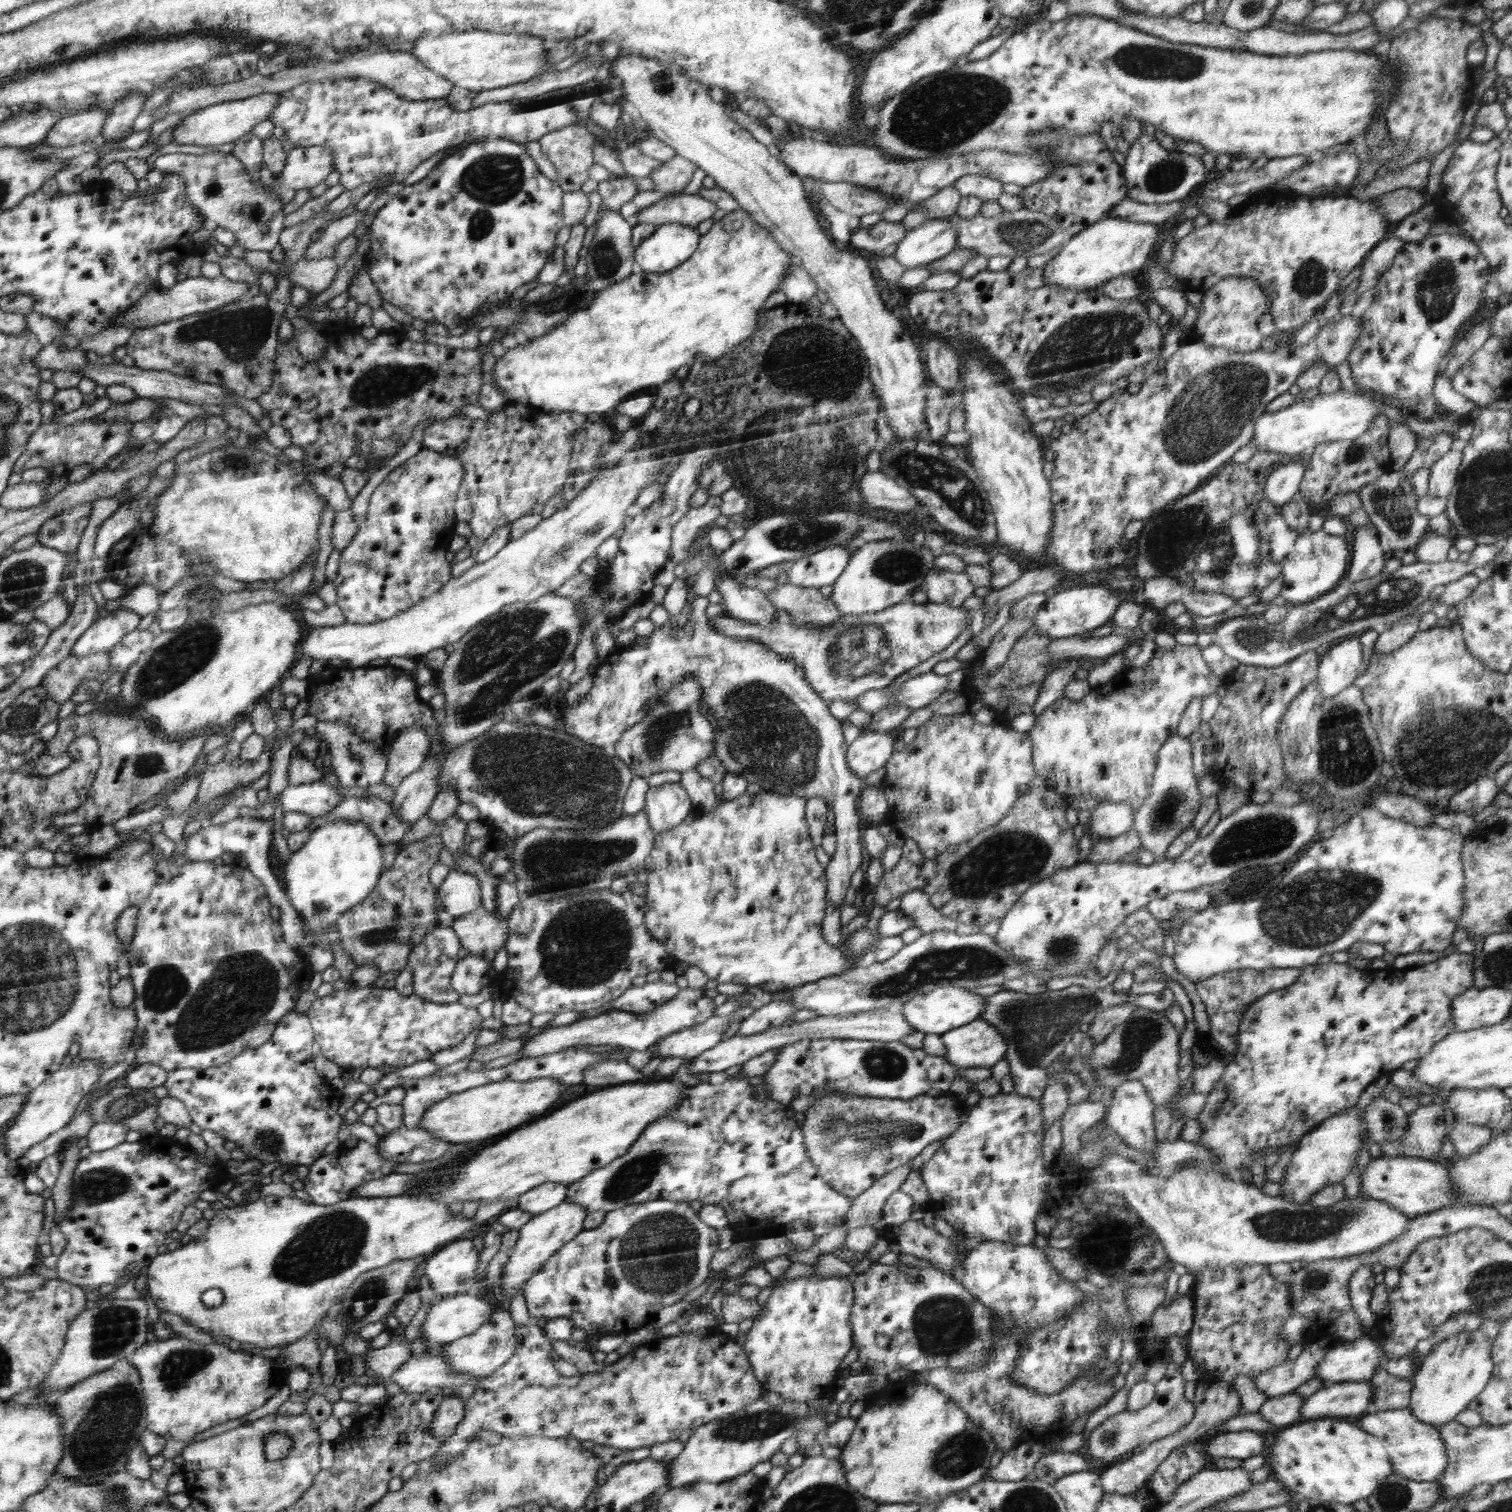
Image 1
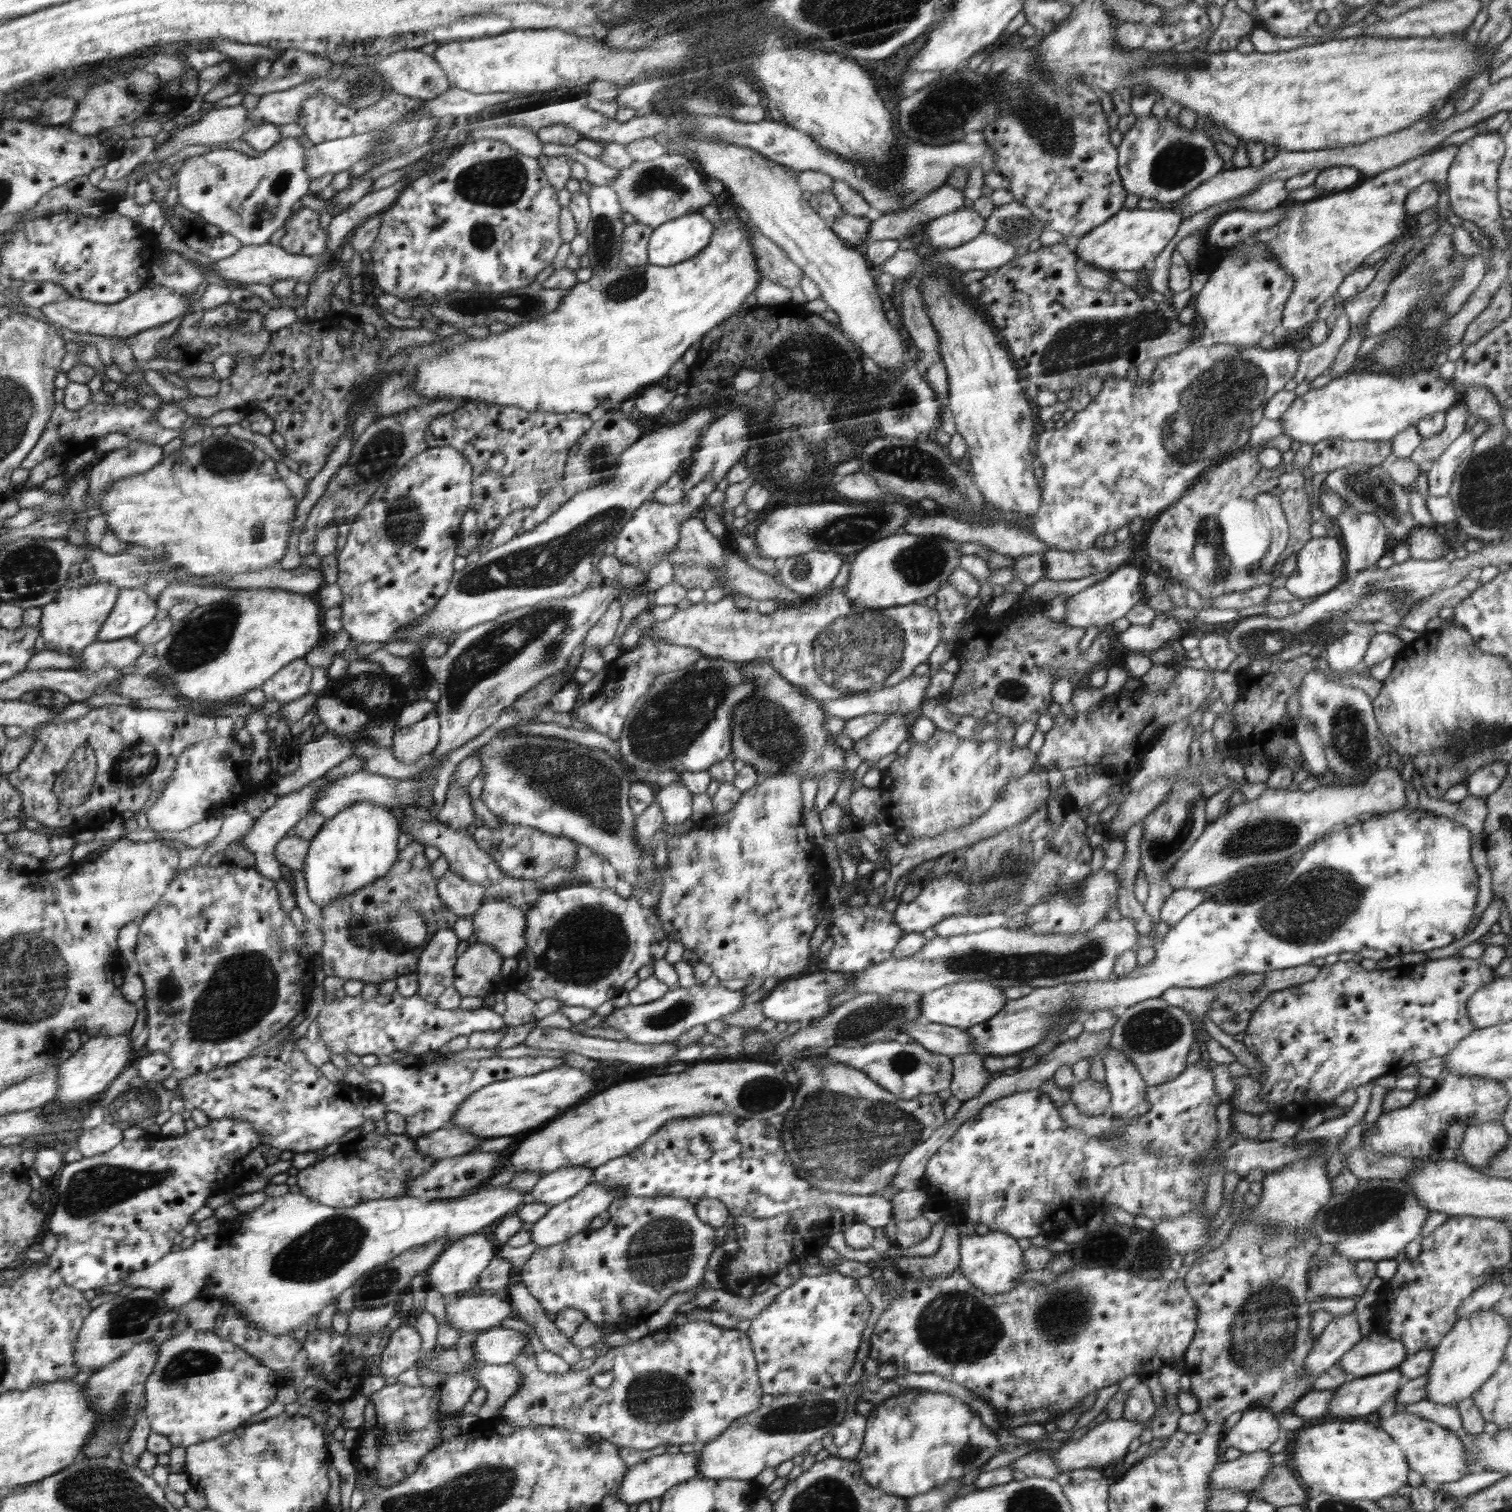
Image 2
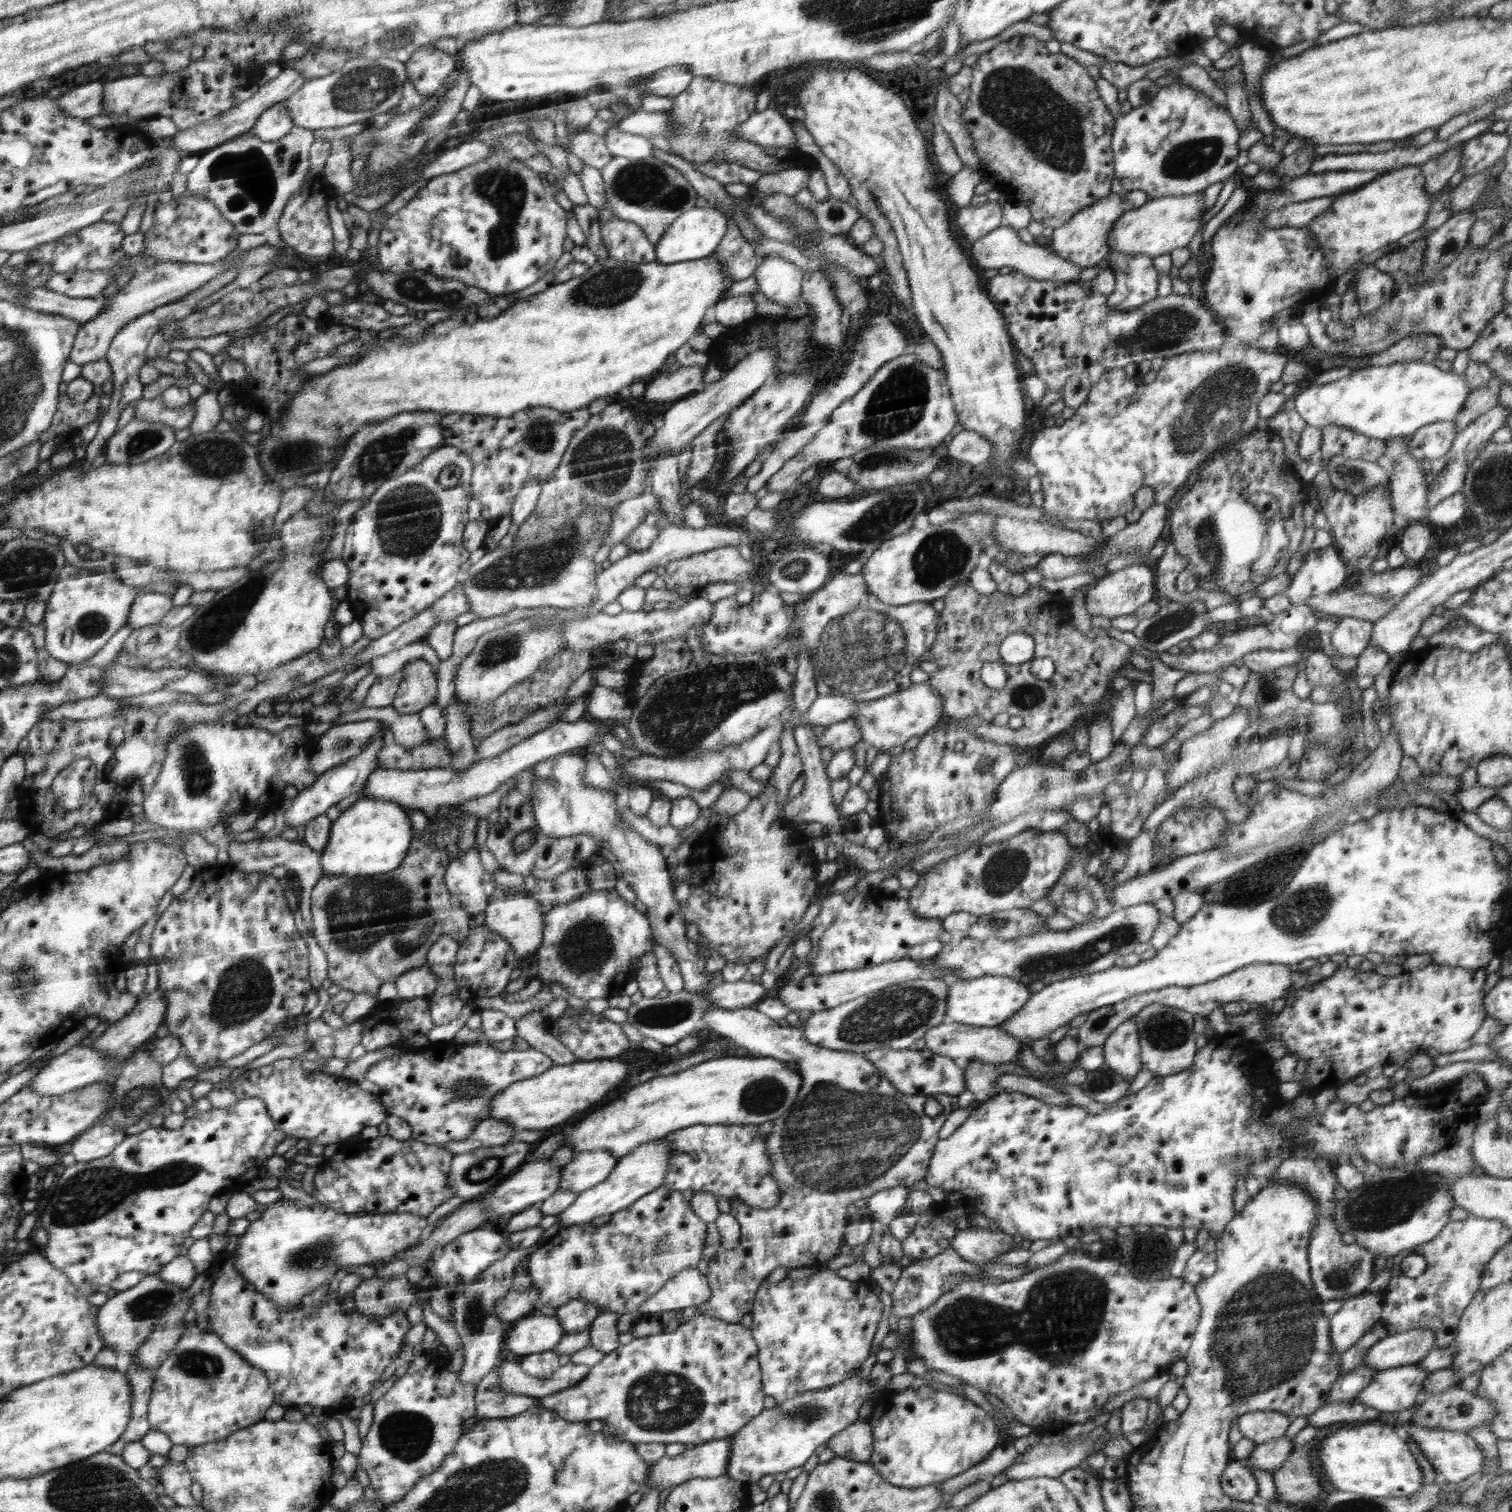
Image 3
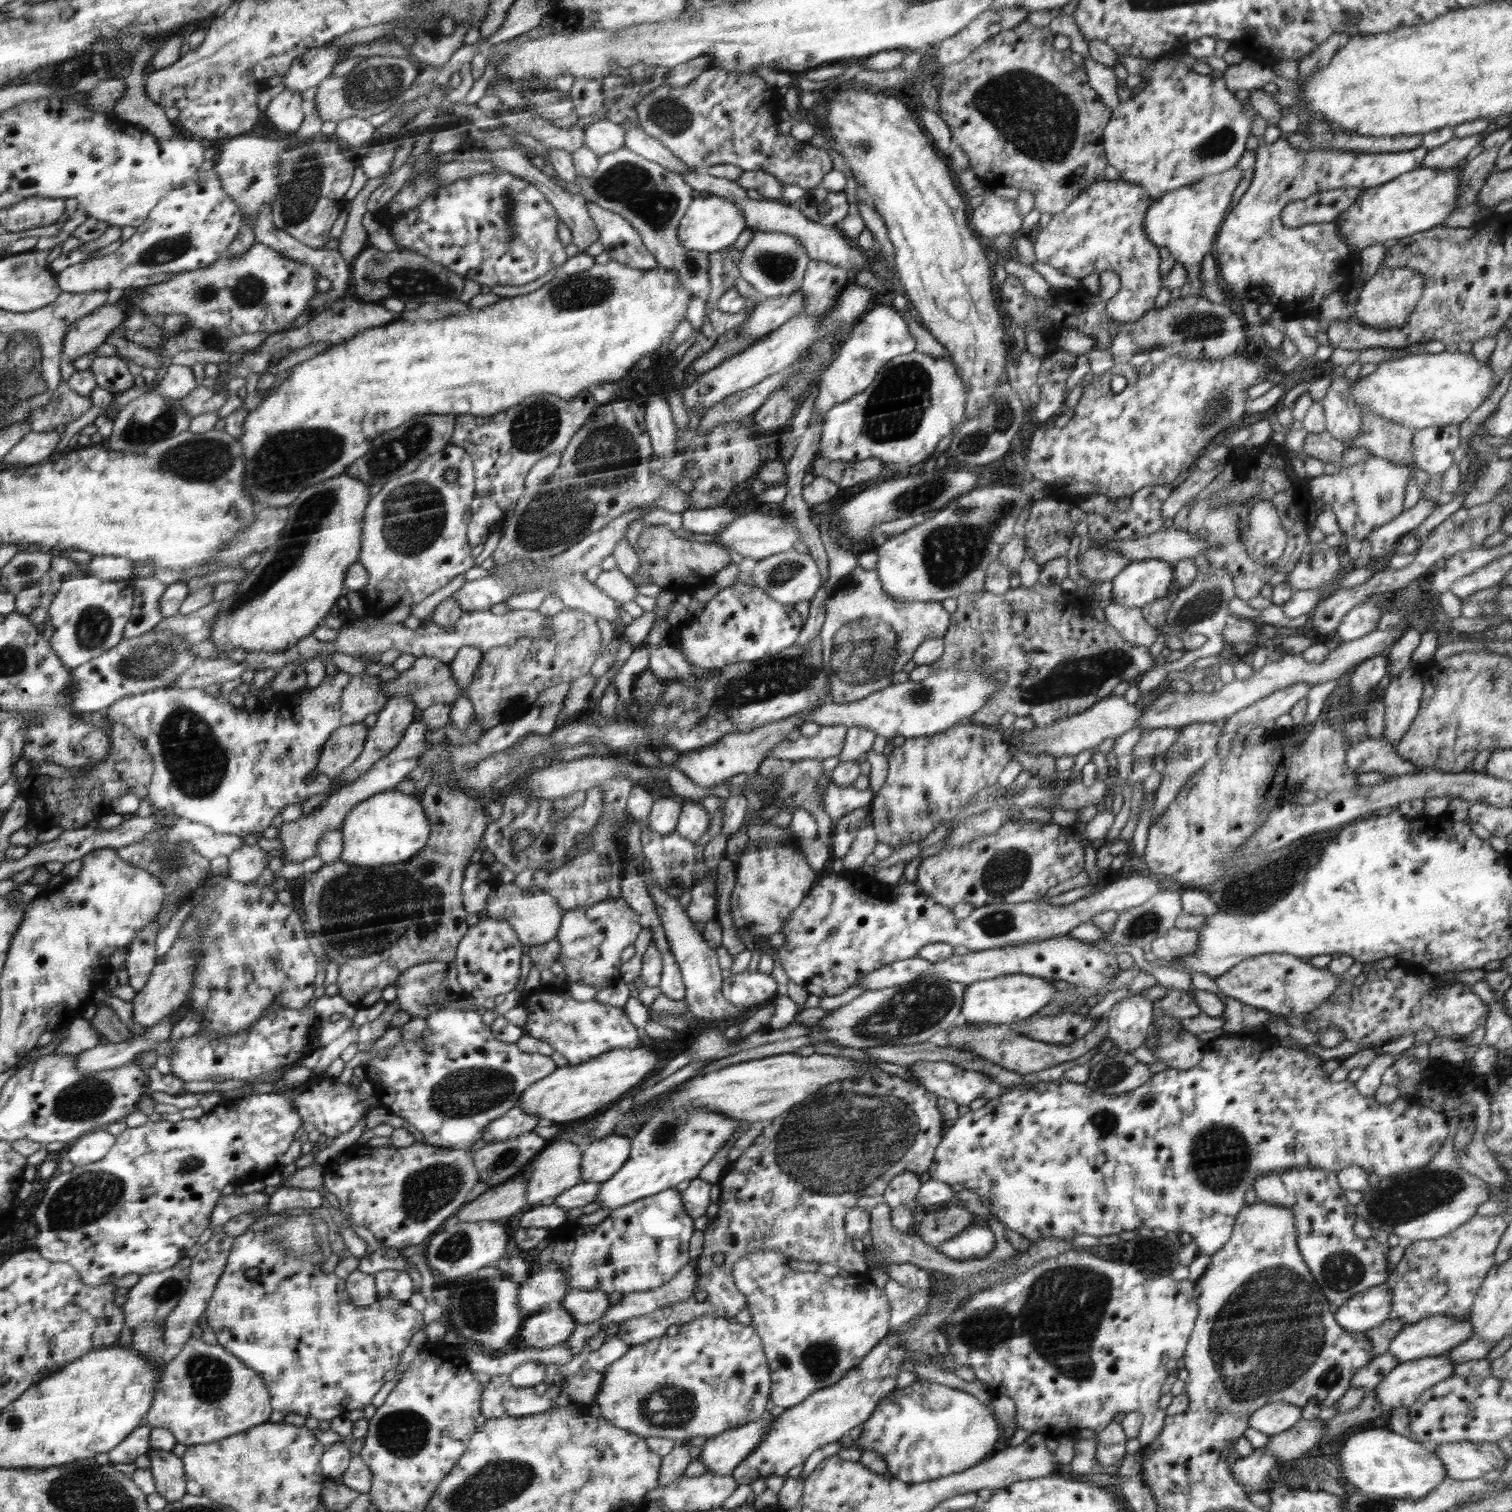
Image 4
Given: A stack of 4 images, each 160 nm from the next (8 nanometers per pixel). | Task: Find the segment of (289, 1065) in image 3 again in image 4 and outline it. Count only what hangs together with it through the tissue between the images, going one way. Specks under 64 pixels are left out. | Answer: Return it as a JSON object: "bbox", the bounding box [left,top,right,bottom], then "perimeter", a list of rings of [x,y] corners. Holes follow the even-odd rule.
{"bbox":[276,1074,370,1138],"perimeter":[[[312,1074],[307,1082],[291,1088],[284,1086],[276,1093],[294,1100],[301,1119],[314,1124],[316,1130],[330,1138],[336,1138],[352,1130],[358,1124],[358,1120],[362,1120],[370,1112],[368,1101],[362,1102],[348,1083],[340,1083],[336,1077],[328,1077],[326,1074]]]}

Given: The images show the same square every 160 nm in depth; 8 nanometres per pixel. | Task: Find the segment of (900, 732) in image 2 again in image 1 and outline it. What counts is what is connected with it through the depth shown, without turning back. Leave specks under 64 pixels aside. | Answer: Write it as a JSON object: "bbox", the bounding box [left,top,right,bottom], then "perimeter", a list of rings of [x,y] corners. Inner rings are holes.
{"bbox":[846,732,895,780],"perimeter":[[[862,732],[848,745],[846,760],[849,769],[864,780],[870,772],[885,766],[895,752],[892,749],[895,740],[895,734],[890,732]]]}

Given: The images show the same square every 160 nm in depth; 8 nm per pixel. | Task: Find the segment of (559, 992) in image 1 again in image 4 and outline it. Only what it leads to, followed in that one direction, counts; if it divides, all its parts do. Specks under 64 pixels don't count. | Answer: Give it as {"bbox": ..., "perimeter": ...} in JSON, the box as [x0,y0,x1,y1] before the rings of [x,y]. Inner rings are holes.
{"bbox":[557,899,648,991],"perimeter":[[[606,899],[596,902],[588,909],[576,908],[565,911],[561,931],[557,940],[560,943],[560,956],[557,962],[564,967],[562,976],[565,982],[582,982],[597,991],[618,984],[623,980],[622,952],[634,948],[642,929],[648,928],[642,912],[632,910],[628,902],[621,899]]]}

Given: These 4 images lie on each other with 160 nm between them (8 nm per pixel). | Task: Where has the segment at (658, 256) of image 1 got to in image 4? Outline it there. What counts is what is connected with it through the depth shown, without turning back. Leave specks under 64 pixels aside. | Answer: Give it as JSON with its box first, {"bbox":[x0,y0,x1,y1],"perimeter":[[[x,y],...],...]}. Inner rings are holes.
{"bbox":[678,193,748,252],"perimeter":[[[703,193],[693,202],[685,213],[684,219],[678,232],[681,244],[689,252],[716,252],[721,248],[730,246],[740,236],[741,232],[748,228],[745,212],[740,209],[736,201],[732,201],[724,196]]]}

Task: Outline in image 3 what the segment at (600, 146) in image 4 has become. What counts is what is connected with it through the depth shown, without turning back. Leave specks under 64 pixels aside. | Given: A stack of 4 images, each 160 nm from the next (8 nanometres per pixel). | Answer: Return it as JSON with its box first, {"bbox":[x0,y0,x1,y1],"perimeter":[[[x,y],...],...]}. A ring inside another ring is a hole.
{"bbox":[604,122,655,160],"perimeter":[[[615,122],[604,133],[604,136],[606,146],[613,156],[641,160],[642,158],[652,156],[653,150],[655,149],[649,138],[638,134],[622,132],[615,126]]]}

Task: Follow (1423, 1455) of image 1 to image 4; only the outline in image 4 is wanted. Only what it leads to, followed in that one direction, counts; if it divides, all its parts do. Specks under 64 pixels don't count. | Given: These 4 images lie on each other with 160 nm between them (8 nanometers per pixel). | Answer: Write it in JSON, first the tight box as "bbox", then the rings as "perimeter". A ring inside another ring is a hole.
{"bbox":[1431,1441,1508,1480],"perimeter":[[[1458,1441],[1431,1448],[1445,1464],[1447,1476],[1454,1480],[1480,1478],[1508,1462],[1508,1456],[1492,1442]]]}

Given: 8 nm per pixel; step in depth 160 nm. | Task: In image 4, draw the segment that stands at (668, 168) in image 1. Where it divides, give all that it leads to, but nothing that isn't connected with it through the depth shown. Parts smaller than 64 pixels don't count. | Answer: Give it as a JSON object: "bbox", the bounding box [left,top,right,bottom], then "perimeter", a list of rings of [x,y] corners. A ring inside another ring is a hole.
{"bbox":[577,146,712,296],"perimeter":[[[625,146],[598,158],[597,169],[592,176],[577,176],[582,195],[588,202],[605,208],[624,220],[628,220],[645,243],[645,247],[657,259],[661,270],[678,272],[681,284],[697,296],[702,290],[712,289],[710,279],[710,253],[689,252],[678,237],[681,221],[693,202],[693,187],[684,176],[664,166],[646,160]]]}

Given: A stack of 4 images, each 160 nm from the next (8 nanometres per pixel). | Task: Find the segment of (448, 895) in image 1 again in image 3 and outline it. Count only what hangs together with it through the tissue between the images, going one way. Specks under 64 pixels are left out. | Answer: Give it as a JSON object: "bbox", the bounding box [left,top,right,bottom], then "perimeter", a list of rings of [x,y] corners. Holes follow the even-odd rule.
{"bbox":[443,848,495,916],"perimeter":[[[474,848],[448,864],[443,884],[471,916],[481,914],[488,907],[495,887],[493,874],[484,869]]]}

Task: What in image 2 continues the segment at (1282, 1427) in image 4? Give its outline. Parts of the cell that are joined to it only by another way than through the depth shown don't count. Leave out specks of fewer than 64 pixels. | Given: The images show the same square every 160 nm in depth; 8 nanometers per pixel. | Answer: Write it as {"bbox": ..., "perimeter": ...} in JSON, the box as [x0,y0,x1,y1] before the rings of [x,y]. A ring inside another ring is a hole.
{"bbox":[1218,1409,1282,1454],"perimeter":[[[1250,1409],[1218,1442],[1220,1454],[1230,1448],[1236,1448],[1243,1454],[1266,1451],[1282,1434],[1278,1419],[1272,1412],[1266,1409]]]}

